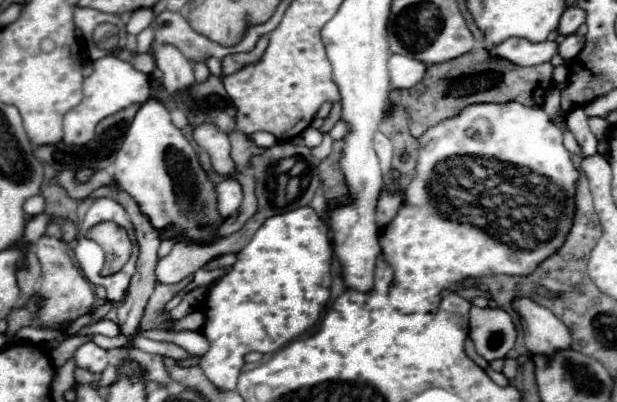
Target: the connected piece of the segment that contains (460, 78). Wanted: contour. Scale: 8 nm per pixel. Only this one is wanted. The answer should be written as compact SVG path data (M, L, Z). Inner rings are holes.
M480 48L468 52L452 62L442 62L440 66L430 66L426 70L424 82L408 88L408 90L392 90L390 100L406 108L410 118L410 132L412 136L424 134L430 126L452 118L464 110L464 106L476 102L520 102L524 106L542 106L544 96L554 86L552 84L552 64L540 64L530 68L520 68L510 64L508 60L490 58L490 54Z

